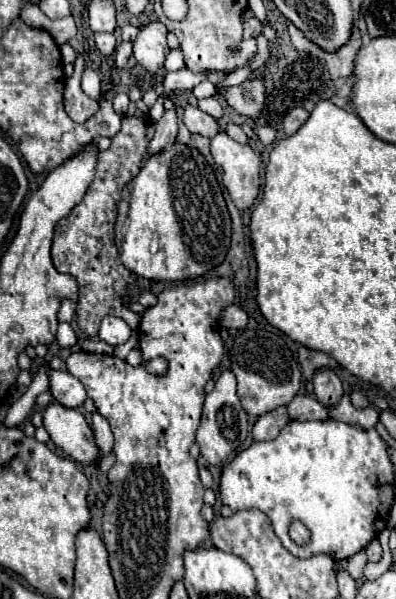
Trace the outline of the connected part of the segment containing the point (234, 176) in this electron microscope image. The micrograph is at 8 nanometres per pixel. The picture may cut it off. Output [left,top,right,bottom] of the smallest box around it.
[211,131,259,209]

